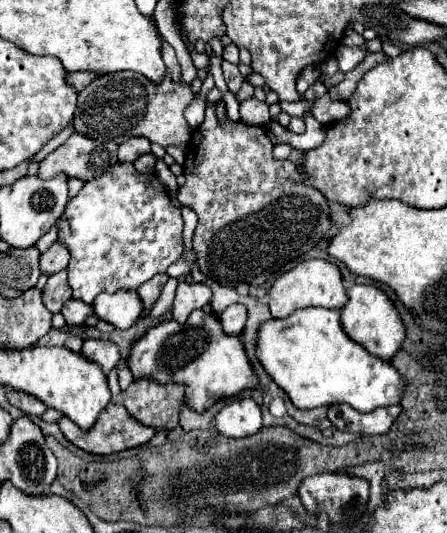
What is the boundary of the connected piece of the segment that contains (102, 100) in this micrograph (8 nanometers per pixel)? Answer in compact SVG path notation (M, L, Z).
M164 41L162 51L168 75L160 85L154 85L140 73L116 71L102 75L94 79L88 87L84 87L78 93L74 131L94 141L114 141L118 145L130 137L146 137L162 147L180 145L182 149L186 149L191 141L192 130L184 119L184 109L196 95L190 91L190 85L180 81L176 51L170 47L168 41Z

